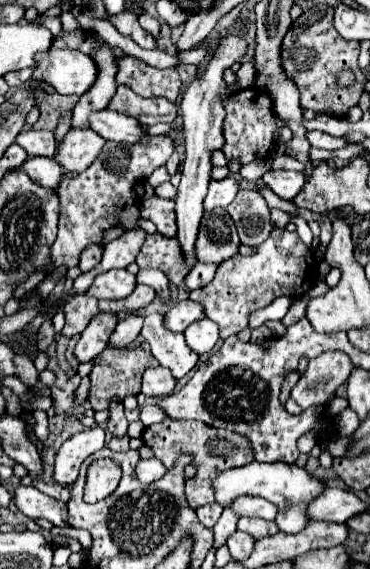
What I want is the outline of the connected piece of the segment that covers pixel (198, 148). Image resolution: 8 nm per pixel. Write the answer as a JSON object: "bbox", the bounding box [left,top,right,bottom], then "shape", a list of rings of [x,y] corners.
{"bbox":[176,33,246,267],"shape":[[[234,33],[230,37],[226,37],[218,49],[214,51],[206,71],[202,73],[202,79],[194,79],[194,83],[188,83],[182,91],[182,125],[184,125],[184,141],[186,141],[186,159],[182,165],[182,181],[178,185],[178,195],[176,195],[176,223],[178,223],[178,235],[176,239],[180,241],[184,259],[190,267],[194,267],[196,257],[194,257],[194,243],[196,243],[196,235],[198,235],[198,225],[200,219],[204,215],[204,207],[202,201],[206,197],[208,191],[208,181],[210,181],[210,153],[214,149],[222,149],[224,145],[224,137],[222,137],[222,123],[224,123],[224,105],[222,105],[222,97],[226,97],[226,83],[222,79],[222,73],[236,65],[240,61],[240,57],[246,51],[246,39],[240,33]]]}

